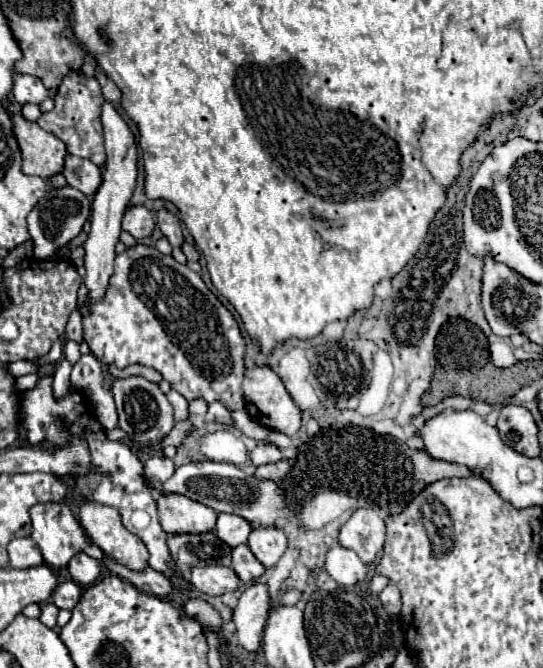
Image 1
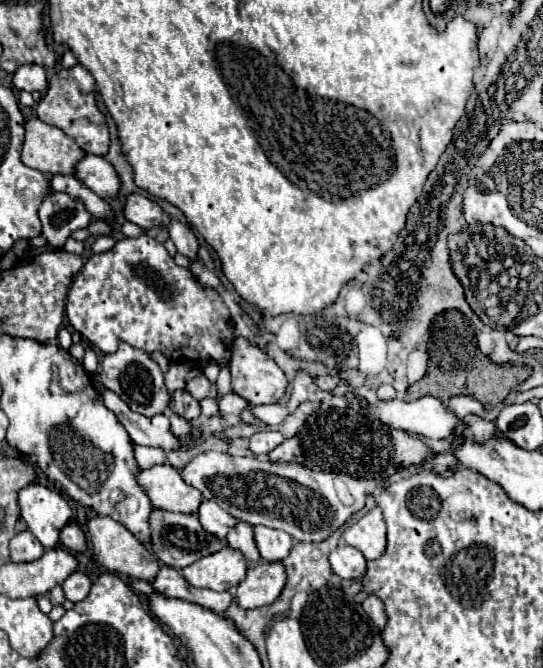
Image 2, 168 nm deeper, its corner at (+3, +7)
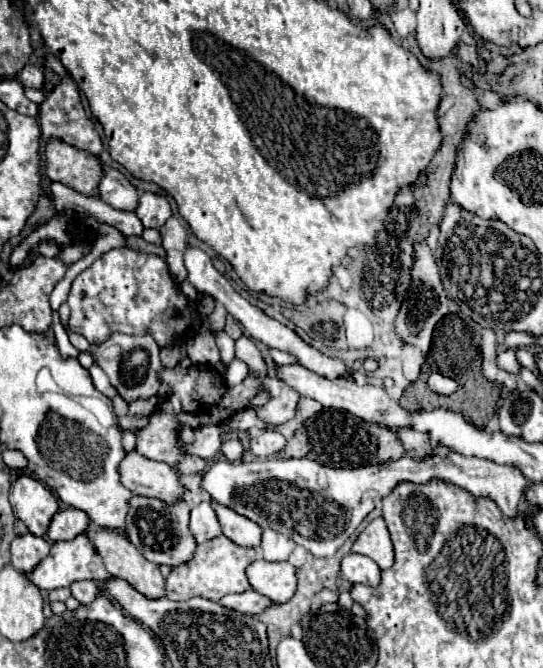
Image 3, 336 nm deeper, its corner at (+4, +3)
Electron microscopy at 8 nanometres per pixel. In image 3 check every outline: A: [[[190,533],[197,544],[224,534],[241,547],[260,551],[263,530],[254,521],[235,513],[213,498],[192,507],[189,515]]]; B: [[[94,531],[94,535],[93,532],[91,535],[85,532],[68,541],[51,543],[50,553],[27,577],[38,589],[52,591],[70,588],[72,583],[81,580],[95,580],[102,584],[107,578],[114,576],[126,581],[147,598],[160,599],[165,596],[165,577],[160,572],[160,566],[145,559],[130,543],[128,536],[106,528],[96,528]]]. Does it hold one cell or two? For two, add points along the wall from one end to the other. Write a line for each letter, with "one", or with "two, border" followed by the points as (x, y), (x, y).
A: two, border (209, 501), (217, 517), (222, 533)
B: two, border (90, 535), (89, 537), (97, 550), (103, 567), (111, 575)

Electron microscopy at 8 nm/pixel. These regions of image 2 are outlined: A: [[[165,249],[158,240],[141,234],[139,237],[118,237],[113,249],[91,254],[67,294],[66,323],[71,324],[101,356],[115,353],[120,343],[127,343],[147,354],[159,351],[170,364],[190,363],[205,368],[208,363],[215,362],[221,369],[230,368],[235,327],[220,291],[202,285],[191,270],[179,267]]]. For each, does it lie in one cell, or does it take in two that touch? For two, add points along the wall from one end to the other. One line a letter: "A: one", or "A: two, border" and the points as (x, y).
A: one

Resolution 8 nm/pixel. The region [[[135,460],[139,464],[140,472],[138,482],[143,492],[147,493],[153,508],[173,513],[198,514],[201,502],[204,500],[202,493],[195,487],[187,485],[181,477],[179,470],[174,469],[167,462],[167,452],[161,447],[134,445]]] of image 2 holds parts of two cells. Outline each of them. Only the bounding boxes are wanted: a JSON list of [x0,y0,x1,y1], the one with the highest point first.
[[133,445,168,470],[140,464,202,514]]

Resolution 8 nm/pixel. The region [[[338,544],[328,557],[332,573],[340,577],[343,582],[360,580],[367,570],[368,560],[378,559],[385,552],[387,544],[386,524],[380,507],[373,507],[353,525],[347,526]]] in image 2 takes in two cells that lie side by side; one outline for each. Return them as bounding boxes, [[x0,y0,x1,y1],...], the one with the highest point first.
[[341,506,386,560],[328,541,367,582]]

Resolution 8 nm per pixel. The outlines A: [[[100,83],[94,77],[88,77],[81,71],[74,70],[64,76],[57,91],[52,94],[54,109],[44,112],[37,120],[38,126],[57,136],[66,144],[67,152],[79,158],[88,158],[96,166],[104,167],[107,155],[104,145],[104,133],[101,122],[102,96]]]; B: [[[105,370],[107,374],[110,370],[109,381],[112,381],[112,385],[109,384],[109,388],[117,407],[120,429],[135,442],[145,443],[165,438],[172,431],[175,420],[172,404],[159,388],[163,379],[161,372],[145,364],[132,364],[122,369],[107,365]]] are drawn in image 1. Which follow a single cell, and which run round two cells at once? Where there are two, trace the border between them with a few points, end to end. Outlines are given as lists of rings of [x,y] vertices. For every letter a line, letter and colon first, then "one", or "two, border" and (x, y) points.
A: one
B: two, border (110, 378), (113, 376), (140, 375), (158, 383)

